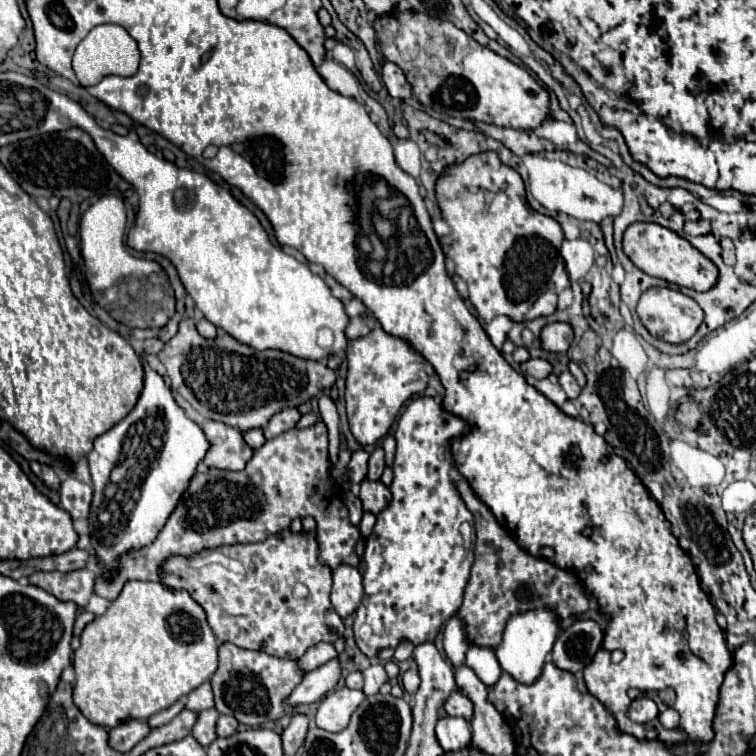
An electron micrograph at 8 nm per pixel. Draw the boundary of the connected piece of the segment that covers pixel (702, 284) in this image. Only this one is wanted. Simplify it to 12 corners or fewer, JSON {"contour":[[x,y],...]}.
{"contour":[[636,221],[624,253],[644,273],[708,291],[718,269],[688,239]]}

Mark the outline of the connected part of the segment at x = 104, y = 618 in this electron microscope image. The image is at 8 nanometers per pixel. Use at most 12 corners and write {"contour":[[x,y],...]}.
{"contour":[[128,581],[74,651],[92,723],[200,687],[218,643],[188,591]]}

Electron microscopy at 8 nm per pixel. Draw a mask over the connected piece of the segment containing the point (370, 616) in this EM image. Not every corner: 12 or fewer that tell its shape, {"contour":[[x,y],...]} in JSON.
{"contour":[[432,397],[396,423],[392,501],[354,617],[368,657],[462,607],[474,523],[452,479],[468,425]]}

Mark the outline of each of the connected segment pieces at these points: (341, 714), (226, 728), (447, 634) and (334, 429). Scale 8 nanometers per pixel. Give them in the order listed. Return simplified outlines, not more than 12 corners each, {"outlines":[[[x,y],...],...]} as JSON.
{"outlines":[[[334,689],[322,699],[314,723],[342,731],[364,701],[362,691]],[[220,715],[216,723],[218,737],[236,731],[238,721],[232,715]],[[452,617],[444,627],[444,651],[454,667],[468,651],[466,627]],[[328,395],[318,397],[330,435],[330,459],[338,461],[338,411]]]}

